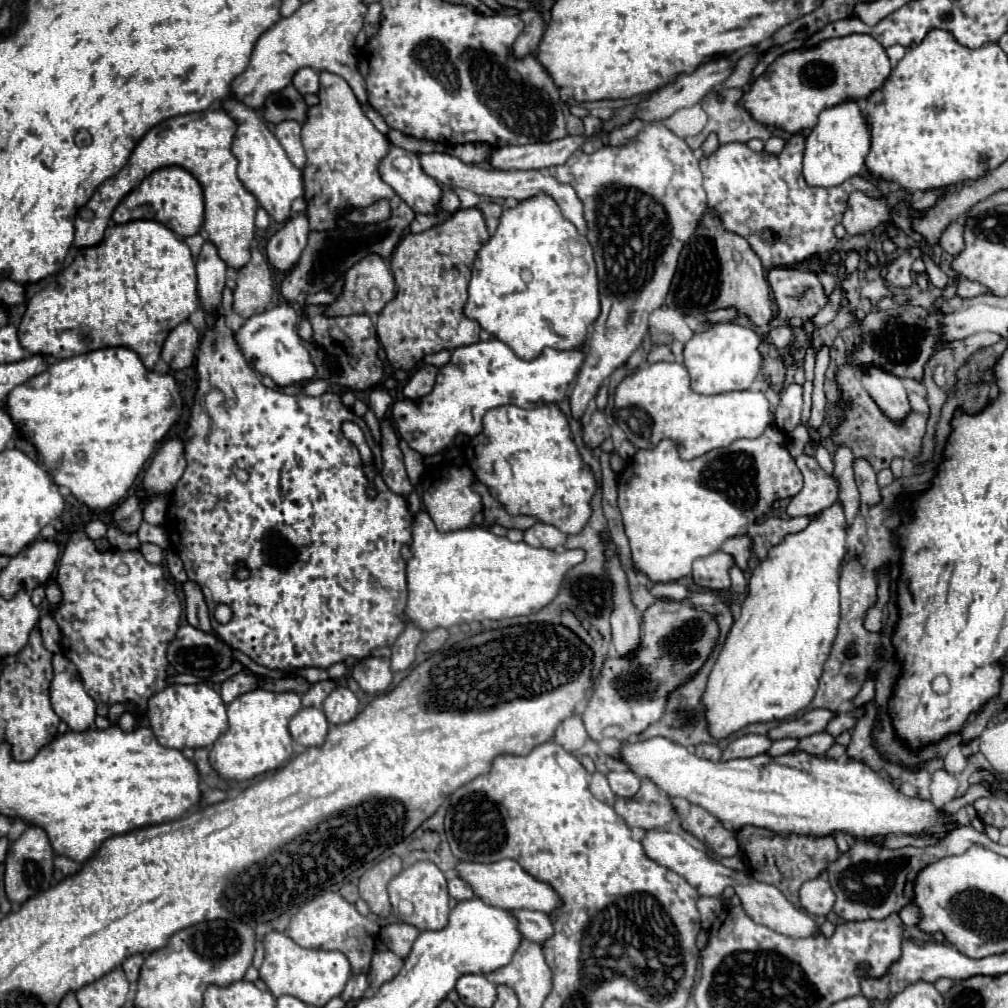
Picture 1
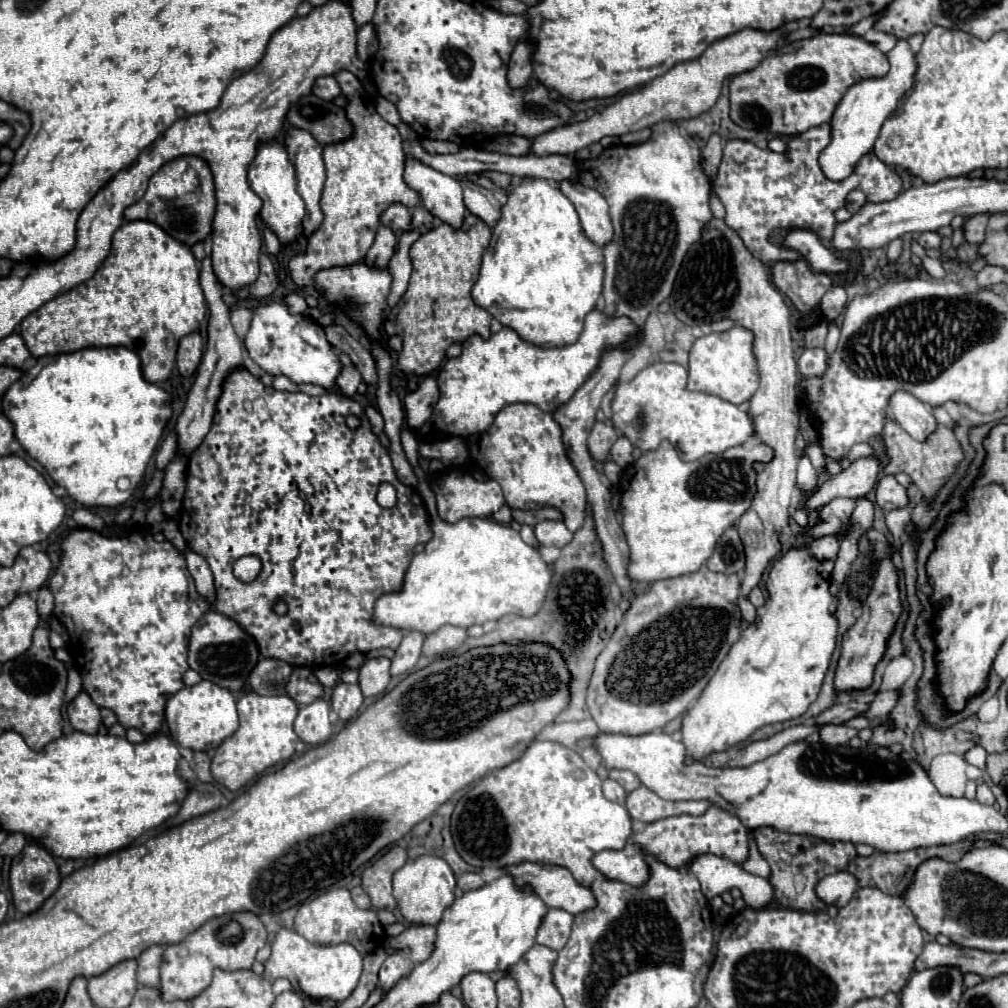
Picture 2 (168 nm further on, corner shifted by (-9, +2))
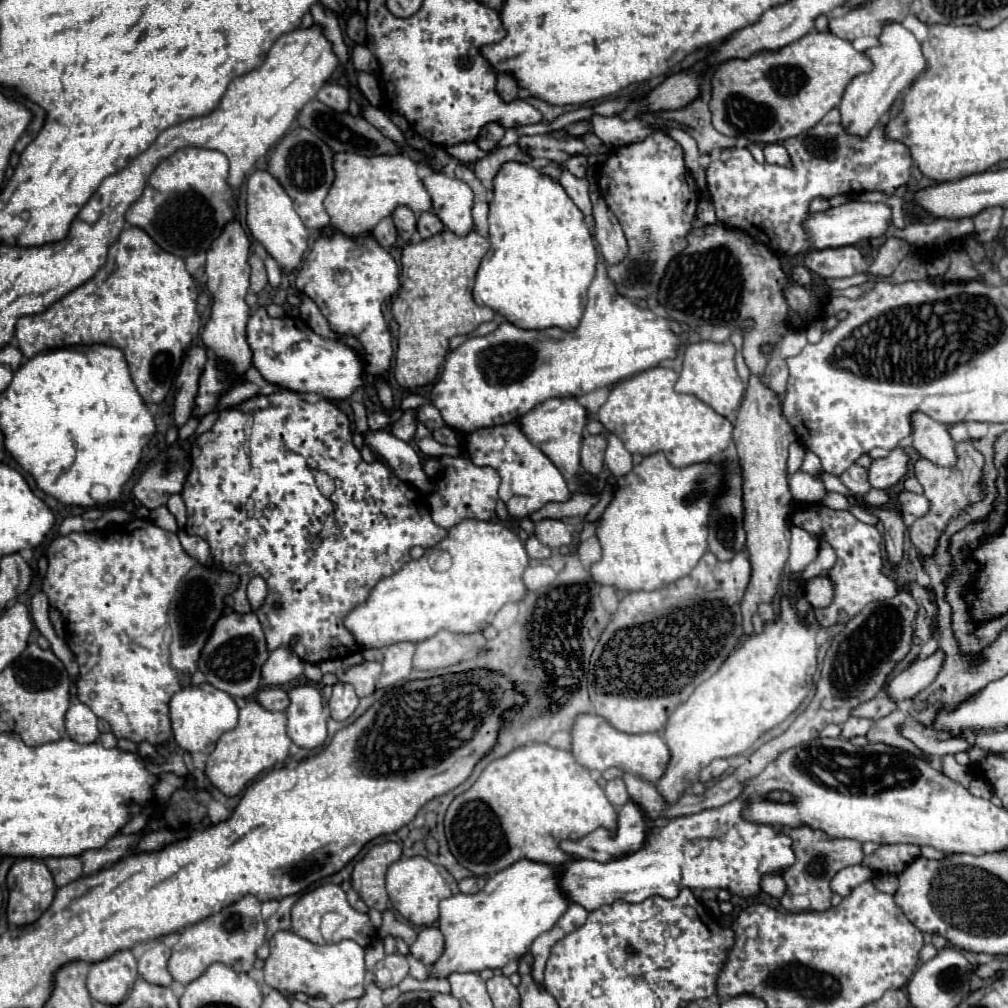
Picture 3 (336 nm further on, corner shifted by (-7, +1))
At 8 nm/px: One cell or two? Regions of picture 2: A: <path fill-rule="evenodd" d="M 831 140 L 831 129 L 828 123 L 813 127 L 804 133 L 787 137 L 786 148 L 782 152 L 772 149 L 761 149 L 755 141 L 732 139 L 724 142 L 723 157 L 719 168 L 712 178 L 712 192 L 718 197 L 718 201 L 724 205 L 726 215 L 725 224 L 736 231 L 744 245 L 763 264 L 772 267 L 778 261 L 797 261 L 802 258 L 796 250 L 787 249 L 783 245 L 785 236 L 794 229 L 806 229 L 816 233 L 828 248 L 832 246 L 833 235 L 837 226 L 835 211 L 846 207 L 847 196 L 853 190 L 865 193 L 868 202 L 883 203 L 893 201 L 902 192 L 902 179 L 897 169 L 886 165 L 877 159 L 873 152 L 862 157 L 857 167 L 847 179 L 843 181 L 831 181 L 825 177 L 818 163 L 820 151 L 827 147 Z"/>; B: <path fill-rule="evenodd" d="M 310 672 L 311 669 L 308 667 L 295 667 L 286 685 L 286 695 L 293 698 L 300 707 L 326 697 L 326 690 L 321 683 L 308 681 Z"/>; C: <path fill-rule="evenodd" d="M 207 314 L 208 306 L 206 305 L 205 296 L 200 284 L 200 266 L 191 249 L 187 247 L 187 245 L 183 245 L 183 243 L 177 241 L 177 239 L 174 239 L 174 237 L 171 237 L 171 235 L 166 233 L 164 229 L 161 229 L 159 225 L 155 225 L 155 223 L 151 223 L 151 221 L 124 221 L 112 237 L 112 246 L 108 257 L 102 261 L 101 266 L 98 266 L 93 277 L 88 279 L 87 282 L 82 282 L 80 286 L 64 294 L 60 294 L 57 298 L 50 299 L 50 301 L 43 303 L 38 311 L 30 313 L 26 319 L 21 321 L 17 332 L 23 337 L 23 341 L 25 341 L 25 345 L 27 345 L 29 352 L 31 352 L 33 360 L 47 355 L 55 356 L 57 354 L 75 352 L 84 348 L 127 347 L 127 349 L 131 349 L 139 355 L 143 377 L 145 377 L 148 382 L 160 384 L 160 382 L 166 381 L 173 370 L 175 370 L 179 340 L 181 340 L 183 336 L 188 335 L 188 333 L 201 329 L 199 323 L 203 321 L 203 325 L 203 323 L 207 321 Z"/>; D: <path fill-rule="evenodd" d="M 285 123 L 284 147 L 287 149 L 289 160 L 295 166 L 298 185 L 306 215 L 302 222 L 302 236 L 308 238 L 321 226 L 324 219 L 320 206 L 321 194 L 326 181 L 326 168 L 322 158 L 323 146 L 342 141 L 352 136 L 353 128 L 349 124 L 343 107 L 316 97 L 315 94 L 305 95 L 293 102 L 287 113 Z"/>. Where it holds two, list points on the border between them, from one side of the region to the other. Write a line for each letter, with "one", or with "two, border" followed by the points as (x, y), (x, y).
A: one
B: one
C: one
D: two, border (287, 125), (303, 128), (322, 146)

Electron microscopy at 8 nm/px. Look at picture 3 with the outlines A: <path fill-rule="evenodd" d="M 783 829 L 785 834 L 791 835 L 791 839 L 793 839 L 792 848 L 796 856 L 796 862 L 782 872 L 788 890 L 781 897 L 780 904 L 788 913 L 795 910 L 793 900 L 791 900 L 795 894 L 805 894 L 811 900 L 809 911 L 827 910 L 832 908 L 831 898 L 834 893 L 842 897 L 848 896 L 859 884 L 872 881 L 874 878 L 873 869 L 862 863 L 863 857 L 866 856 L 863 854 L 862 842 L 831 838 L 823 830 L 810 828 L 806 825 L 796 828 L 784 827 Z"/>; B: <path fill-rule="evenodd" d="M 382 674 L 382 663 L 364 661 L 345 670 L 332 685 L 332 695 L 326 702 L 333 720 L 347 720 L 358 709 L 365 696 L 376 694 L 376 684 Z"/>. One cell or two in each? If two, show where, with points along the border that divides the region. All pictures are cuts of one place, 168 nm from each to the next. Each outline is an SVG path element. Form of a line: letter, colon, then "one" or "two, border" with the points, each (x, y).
A: two, border (862, 863), (843, 867), (830, 880), (829, 887), (834, 892)
B: two, border (339, 680), (348, 682), (361, 701)

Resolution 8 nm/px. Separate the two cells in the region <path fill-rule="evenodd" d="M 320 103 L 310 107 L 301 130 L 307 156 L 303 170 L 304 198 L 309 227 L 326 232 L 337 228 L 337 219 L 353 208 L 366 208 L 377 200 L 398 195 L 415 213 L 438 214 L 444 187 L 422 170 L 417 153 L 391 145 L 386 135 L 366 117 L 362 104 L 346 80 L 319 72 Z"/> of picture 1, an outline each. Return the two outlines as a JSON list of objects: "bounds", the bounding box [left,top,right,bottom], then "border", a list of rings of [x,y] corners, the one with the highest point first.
[{"bounds":[301,71,396,232],"border":[[[327,71],[319,72],[320,89],[317,96],[320,103],[310,107],[307,120],[301,130],[301,142],[307,156],[303,170],[304,198],[309,227],[313,231],[326,232],[337,228],[337,219],[353,208],[366,208],[377,200],[392,199],[396,193],[387,185],[379,173],[379,164],[391,147],[390,140],[374,127],[366,117],[362,104],[346,80]]]},{"bounds":[379,145,444,215],"border":[[[391,145],[388,153],[379,164],[379,173],[384,182],[390,185],[402,201],[405,201],[415,213],[424,215],[438,214],[444,187],[422,170],[417,153],[412,153],[395,145]]]}]

